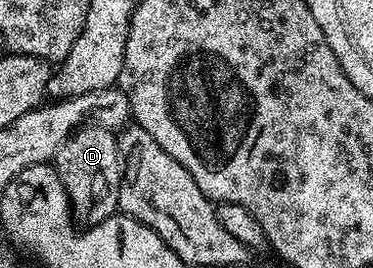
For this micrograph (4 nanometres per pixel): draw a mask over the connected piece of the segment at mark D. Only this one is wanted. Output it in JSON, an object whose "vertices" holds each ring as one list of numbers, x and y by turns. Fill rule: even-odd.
{"vertices":[[84,125,81,129,75,129,60,147,52,164,58,171,58,178,64,183,73,220,79,226,98,225,119,212,122,154,118,151,115,130,99,125]]}

